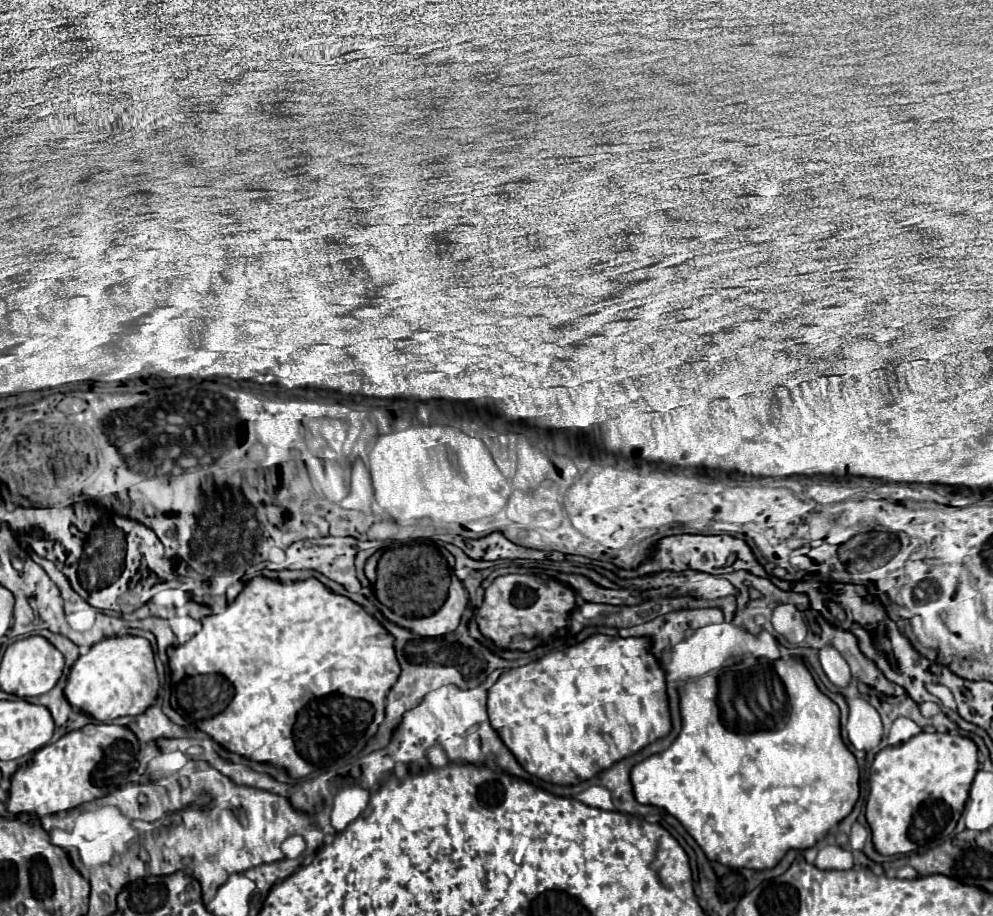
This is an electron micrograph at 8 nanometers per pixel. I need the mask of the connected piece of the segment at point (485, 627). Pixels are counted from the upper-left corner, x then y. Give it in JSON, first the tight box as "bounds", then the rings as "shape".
{"bounds":[477,575,575,651],"shape":[[[503,575],[485,589],[477,625],[479,631],[499,649],[531,651],[549,635],[557,633],[557,629],[563,629],[574,609],[575,591],[555,579],[543,581],[537,575]]]}

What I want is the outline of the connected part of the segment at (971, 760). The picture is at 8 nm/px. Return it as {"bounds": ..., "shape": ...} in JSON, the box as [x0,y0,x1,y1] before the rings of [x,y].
{"bounds":[867,733,977,855],"shape":[[[925,733],[911,737],[903,745],[885,747],[875,755],[869,777],[869,799],[867,799],[867,823],[873,831],[873,845],[881,855],[907,855],[925,853],[937,843],[943,843],[955,829],[965,801],[969,797],[971,781],[977,773],[977,745],[961,735],[949,733]]]}

